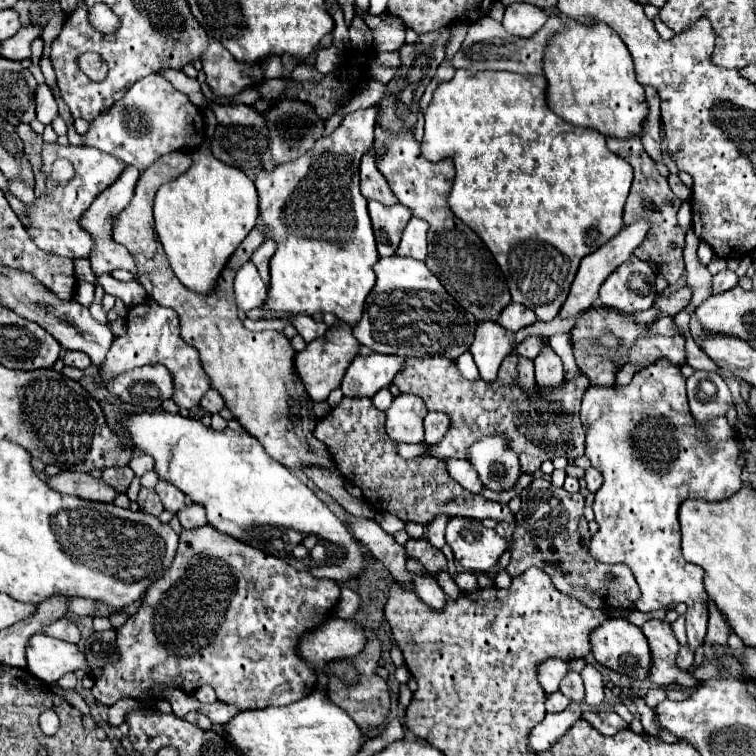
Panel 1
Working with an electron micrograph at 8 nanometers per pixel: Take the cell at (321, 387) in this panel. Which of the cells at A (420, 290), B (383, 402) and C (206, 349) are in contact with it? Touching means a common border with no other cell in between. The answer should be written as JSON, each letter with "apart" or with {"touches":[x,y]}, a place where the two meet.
{"A":{"touches":[354,337]},"B":"apart","C":{"touches":[300,380]}}

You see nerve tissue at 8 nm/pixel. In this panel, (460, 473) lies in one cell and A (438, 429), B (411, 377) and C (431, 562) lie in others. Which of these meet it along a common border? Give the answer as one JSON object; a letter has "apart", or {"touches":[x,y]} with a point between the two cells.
{"A":"apart","B":{"touches":[456,458]},"C":"apart"}

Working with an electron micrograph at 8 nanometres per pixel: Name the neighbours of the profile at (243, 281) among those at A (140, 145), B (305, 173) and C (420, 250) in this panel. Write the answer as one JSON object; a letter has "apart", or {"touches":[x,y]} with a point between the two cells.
{"A":"apart","B":{"touches":[265,298]},"C":"apart"}

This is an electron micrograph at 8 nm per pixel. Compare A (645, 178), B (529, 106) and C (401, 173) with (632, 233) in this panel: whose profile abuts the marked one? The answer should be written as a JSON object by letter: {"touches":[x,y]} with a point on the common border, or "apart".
{"A":{"touches":[645,234]},"B":{"touches":[580,263]},"C":"apart"}

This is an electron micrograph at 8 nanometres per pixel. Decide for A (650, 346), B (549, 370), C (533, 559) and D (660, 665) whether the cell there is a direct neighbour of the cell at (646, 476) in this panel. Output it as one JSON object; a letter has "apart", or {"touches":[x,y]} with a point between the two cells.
{"A":{"touches":[658,359]},"B":"apart","C":{"touches":[617,564]},"D":{"touches":[676,661]}}

